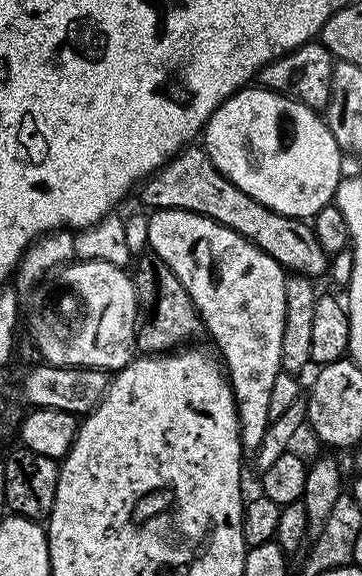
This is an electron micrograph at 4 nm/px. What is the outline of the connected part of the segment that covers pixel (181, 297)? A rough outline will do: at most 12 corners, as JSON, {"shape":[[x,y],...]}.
{"shape":[[156,257],[137,266],[142,355],[189,344],[203,323],[187,288]]}

